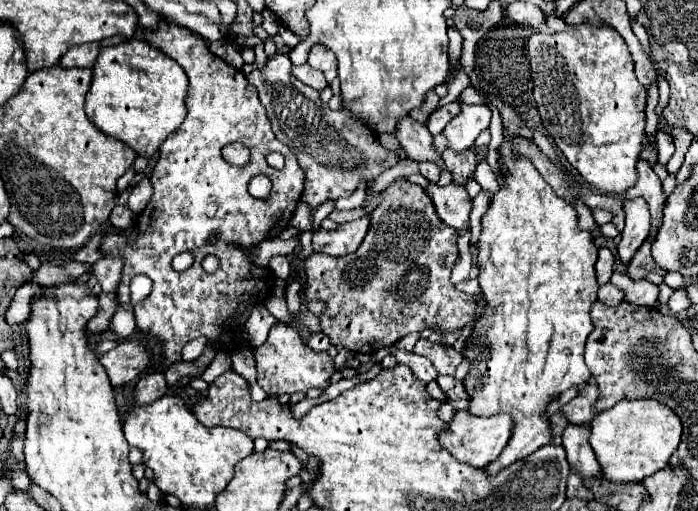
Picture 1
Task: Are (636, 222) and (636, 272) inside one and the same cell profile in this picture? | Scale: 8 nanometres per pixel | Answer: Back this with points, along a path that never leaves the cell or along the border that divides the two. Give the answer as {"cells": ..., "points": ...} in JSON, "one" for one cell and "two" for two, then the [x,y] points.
{"cells":"two","points":[[625,263],[628,263],[632,256],[639,251],[640,246],[643,246],[649,233],[652,232]]}

